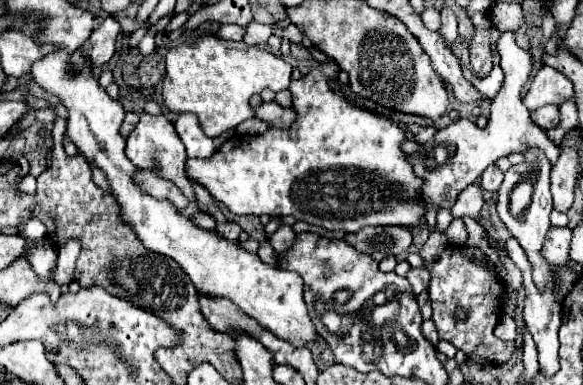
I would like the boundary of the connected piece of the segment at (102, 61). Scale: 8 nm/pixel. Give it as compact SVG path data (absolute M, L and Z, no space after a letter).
M106 17L102 25L92 33L92 37L84 43L86 47L84 53L90 55L92 67L106 65L110 61L110 57L114 55L114 41L120 31L122 31L120 23L114 17Z

